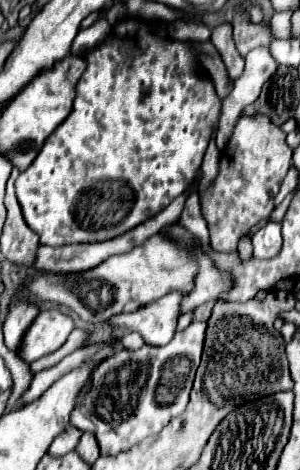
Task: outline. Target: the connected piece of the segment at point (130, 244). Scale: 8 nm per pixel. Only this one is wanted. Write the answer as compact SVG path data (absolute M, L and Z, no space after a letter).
M182 193L180 197L176 197L166 209L162 209L162 213L150 217L150 221L144 221L142 225L130 229L128 233L124 233L122 237L114 237L110 241L96 241L96 243L86 243L86 245L62 245L62 247L48 247L48 245L42 245L38 249L38 255L36 255L36 263L34 267L36 269L42 269L42 271L54 271L54 273L78 273L80 269L92 269L94 265L100 265L106 257L110 255L118 255L118 253L128 253L130 249L134 249L136 245L142 245L148 237L156 235L160 229L164 229L166 225L178 221L182 209L184 209L184 201L186 201L186 193Z

